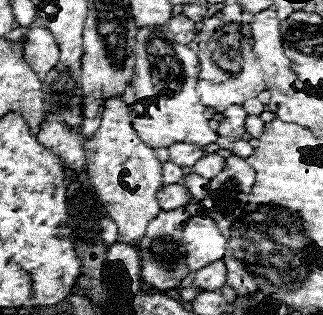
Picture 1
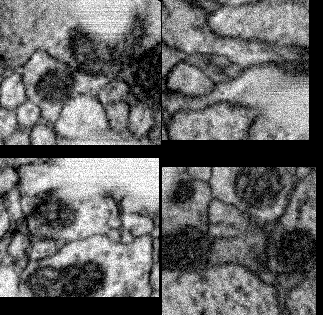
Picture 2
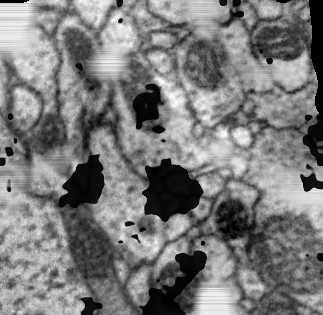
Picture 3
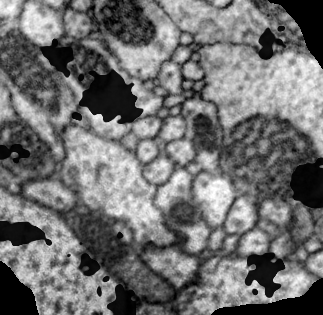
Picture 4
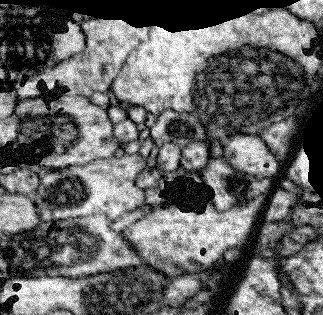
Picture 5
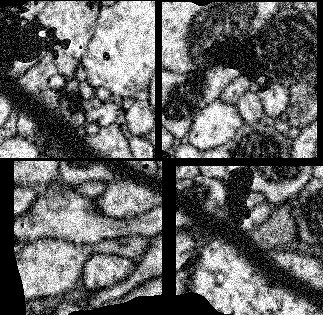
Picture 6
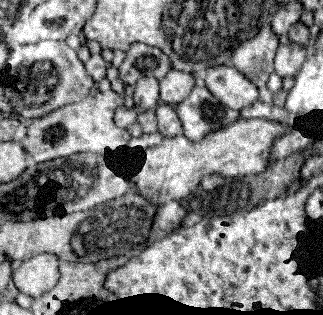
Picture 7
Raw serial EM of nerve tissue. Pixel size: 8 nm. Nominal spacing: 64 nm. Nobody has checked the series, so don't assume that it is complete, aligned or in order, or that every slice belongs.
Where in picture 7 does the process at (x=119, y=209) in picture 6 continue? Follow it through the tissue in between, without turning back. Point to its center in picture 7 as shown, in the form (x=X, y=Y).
(x=170, y=172)

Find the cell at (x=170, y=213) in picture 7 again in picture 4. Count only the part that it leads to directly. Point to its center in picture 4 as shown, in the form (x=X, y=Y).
(x=57, y=196)

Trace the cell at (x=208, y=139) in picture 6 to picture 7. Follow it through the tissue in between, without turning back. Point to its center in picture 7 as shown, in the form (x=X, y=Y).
(x=230, y=87)

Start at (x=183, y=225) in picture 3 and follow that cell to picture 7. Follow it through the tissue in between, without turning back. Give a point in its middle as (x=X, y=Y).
(x=170, y=126)

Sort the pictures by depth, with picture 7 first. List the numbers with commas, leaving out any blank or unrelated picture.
7, 5, 4, 1, 3, 2, 6

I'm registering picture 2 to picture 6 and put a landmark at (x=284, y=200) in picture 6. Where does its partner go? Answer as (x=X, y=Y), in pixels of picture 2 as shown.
(x=254, y=226)

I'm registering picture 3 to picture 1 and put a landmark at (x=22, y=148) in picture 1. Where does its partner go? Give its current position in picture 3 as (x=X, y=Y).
(x=20, y=204)

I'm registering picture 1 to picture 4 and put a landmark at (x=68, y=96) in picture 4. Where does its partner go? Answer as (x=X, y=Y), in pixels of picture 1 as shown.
(x=135, y=84)

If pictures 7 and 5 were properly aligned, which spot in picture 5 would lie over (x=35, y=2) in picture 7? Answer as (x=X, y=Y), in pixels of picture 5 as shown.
(x=60, y=56)

